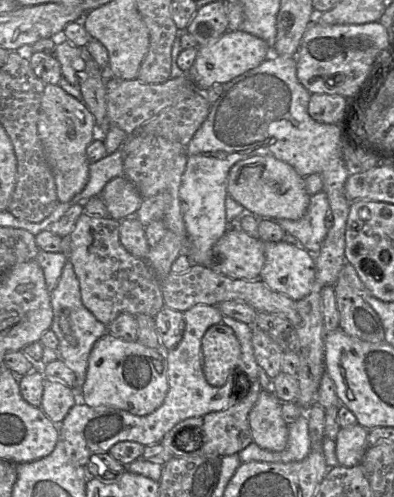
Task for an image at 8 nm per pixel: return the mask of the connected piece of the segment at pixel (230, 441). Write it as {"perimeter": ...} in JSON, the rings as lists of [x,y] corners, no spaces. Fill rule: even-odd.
{"perimeter":[[[254,381],[251,384],[248,383],[247,386],[242,398],[234,401],[227,409],[211,412],[201,417],[189,418],[178,423],[165,434],[160,443],[171,453],[172,457],[206,455],[224,457],[238,454],[253,442],[249,413],[262,390],[259,381]]]}

